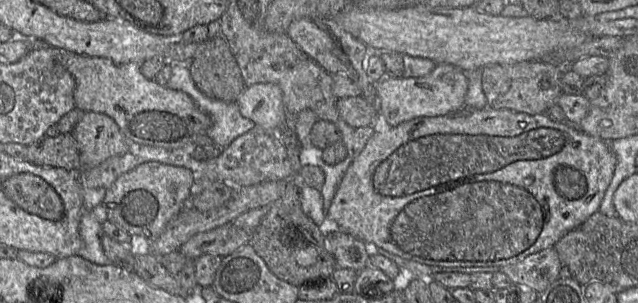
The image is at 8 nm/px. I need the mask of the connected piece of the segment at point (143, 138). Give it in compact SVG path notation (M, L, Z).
M70 51L60 53L60 62L76 81L76 107L110 116L130 143L179 148L194 143L196 137L205 134L212 125L210 116L199 108L191 96L146 78L137 62L115 63L108 58Z

